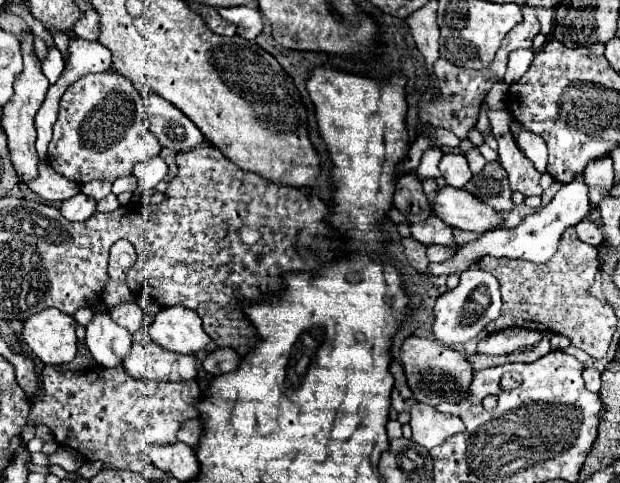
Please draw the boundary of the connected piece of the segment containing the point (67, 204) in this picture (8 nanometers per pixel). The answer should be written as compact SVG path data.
M78 193L66 201L62 201L60 213L68 221L86 221L96 211L96 201L84 193Z

